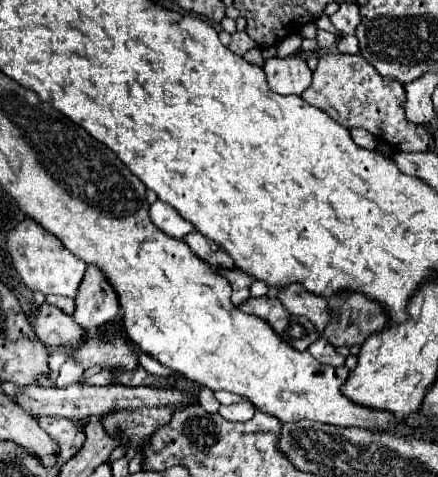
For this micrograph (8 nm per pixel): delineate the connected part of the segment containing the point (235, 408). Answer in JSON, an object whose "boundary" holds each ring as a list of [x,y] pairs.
{"boundary":[[[240,402],[240,404],[230,404],[230,406],[220,406],[218,408],[220,416],[224,420],[230,420],[230,422],[246,422],[254,416],[256,408],[250,406],[250,402]]]}

